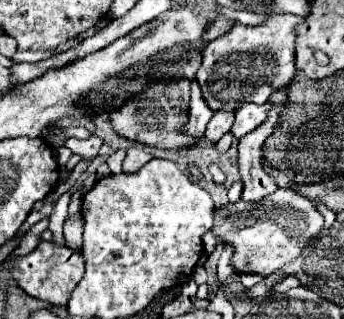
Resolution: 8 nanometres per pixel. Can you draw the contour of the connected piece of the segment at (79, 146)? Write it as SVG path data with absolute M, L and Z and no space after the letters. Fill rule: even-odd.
M91 136L87 140L77 140L77 138L65 138L63 146L69 148L71 152L79 152L85 160L91 158L91 156L97 156L99 148L101 148L101 138L99 136Z

